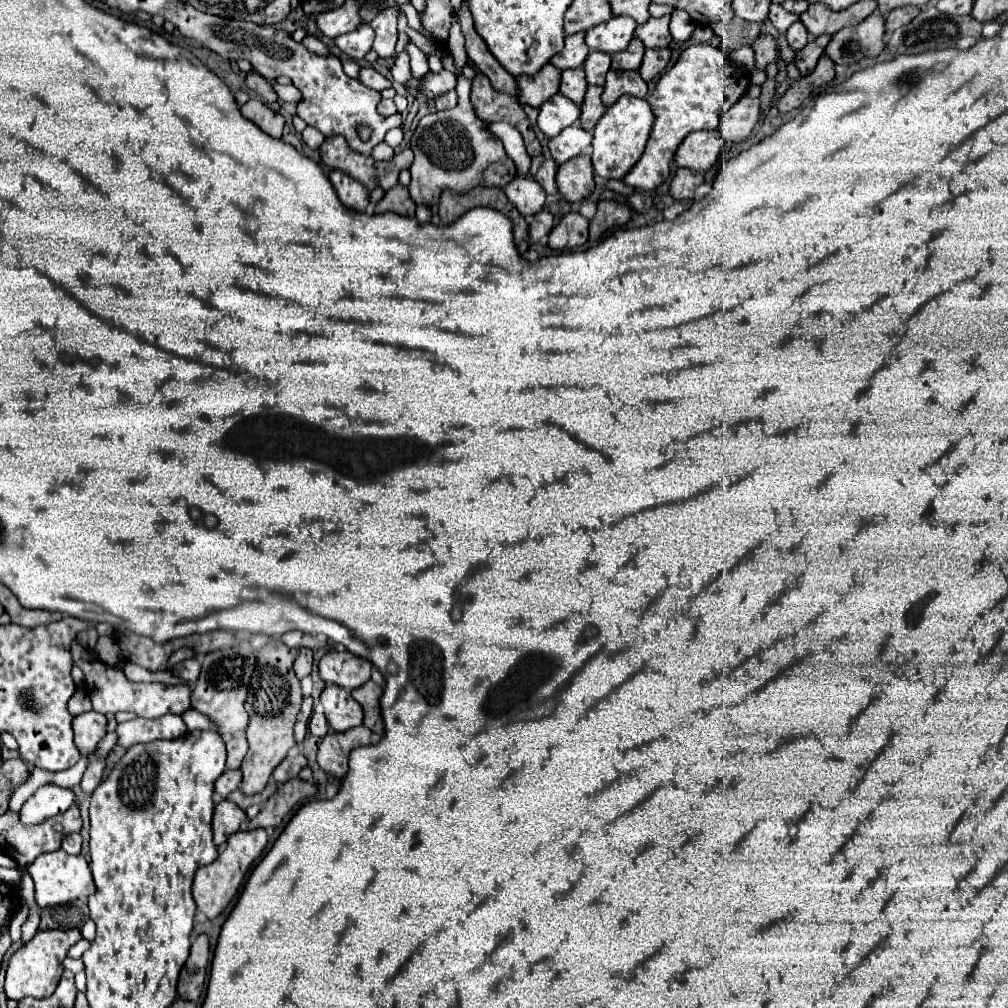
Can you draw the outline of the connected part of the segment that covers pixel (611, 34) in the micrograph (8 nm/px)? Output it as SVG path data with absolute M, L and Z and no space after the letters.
M613 16L605 24L597 24L585 32L585 42L589 46L589 52L619 52L625 50L627 44L633 40L633 32L637 28L637 22L629 16Z

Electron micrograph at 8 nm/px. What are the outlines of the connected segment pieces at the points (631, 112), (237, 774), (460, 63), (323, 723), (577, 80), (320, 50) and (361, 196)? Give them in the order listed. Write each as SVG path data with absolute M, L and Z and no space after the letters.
M621 96L613 106L605 110L599 118L595 132L593 132L593 168L601 178L615 178L623 180L625 174L637 164L641 158L649 132L653 126L653 112L645 98L637 96Z
M225 770L215 782L215 792L227 798L227 794L237 790L239 786L241 786L241 770Z
M456 12L453 13L453 22L449 31L449 39L447 40L447 48L450 50L455 64L458 68L458 73L462 73L461 69L466 64L468 58L465 51L465 39L461 32L459 20Z
M315 708L315 710L313 710L313 716L311 716L311 720L309 720L309 730L311 730L311 734L315 734L315 736L325 736L325 734L327 734L327 728L329 728L329 724L327 724L327 718L325 718L323 710L321 710L321 708Z
M573 68L573 70L563 70L561 74L561 88L559 92L569 98L571 102L575 102L577 106L583 102L587 90L587 80L585 80L585 72L583 68Z
M307 34L307 36L303 38L303 44L305 44L311 52L315 52L315 54L329 54L327 46L325 46L319 38L315 38L315 36L311 36L311 34Z
M333 170L329 174L329 180L331 180L331 184L333 184L333 188L335 188L337 196L339 196L339 200L347 208L359 210L359 212L363 212L367 208L367 204L369 204L369 190L361 182L349 178L341 170Z

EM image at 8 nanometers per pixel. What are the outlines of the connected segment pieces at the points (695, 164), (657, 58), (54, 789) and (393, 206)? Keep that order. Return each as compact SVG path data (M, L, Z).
M699 130L691 132L675 152L675 162L681 168L693 168L697 172L707 172L719 158L725 140L719 130Z
M647 48L645 56L643 56L643 62L641 62L641 68L639 68L645 82L649 82L657 74L661 74L665 70L669 58L671 58L669 48Z
M47 784L38 788L23 804L23 808L27 808L27 822L37 824L43 818L65 812L73 802L75 802L75 795L71 789Z
M395 184L391 190L385 192L383 200L377 204L375 212L395 212L403 216L415 216L415 202L409 196L409 190L401 184Z

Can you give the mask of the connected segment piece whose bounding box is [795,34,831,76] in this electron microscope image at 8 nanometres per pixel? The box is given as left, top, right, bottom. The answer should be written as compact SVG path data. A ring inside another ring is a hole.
M829 34L811 38L811 42L809 42L803 50L799 50L799 52L795 54L795 66L799 68L801 76L807 76L807 74L813 72L817 60L819 60L819 56L823 54L823 50L825 50L825 46L827 46L829 40L831 40Z

